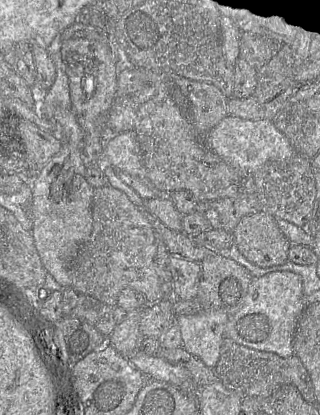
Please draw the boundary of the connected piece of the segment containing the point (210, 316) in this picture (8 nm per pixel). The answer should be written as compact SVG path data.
M203 310L196 315L176 316L183 349L207 367L215 368L228 320L229 316L220 311Z

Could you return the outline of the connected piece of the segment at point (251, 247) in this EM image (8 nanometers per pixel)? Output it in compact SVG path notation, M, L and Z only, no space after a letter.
M264 210L242 217L232 236L239 252L261 268L288 261L292 244L279 229L275 217Z

